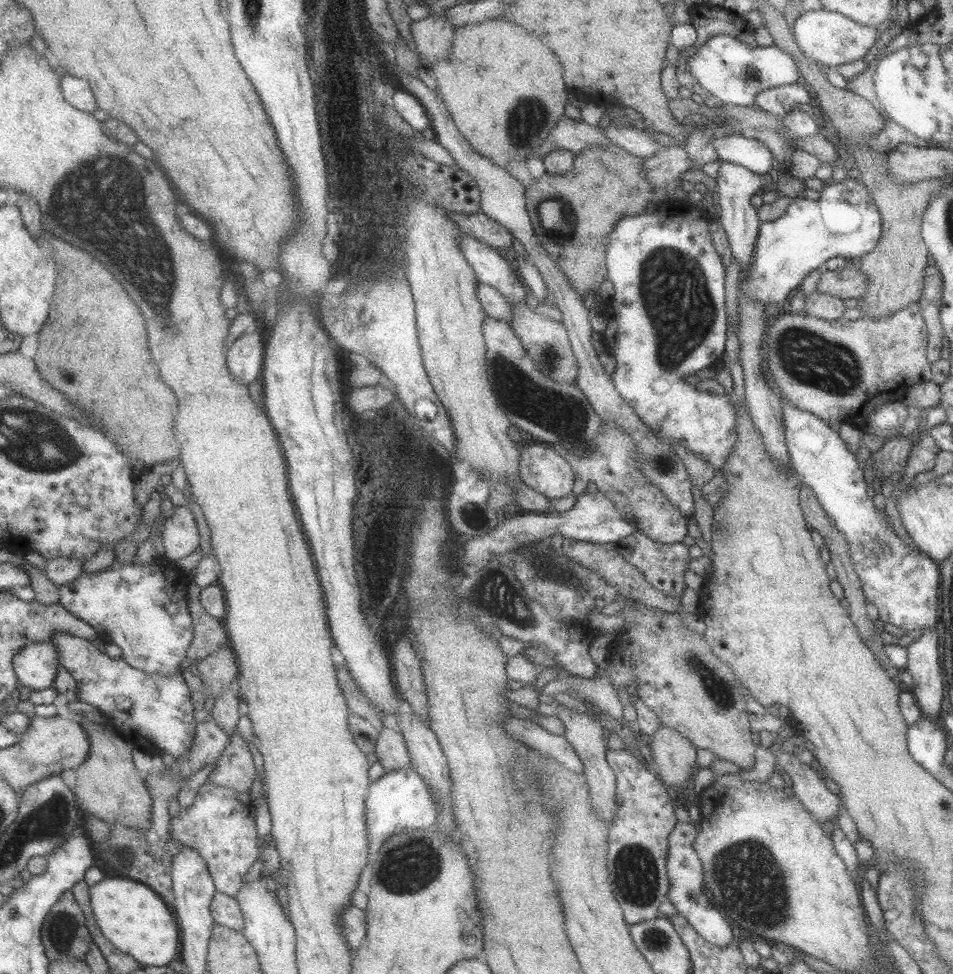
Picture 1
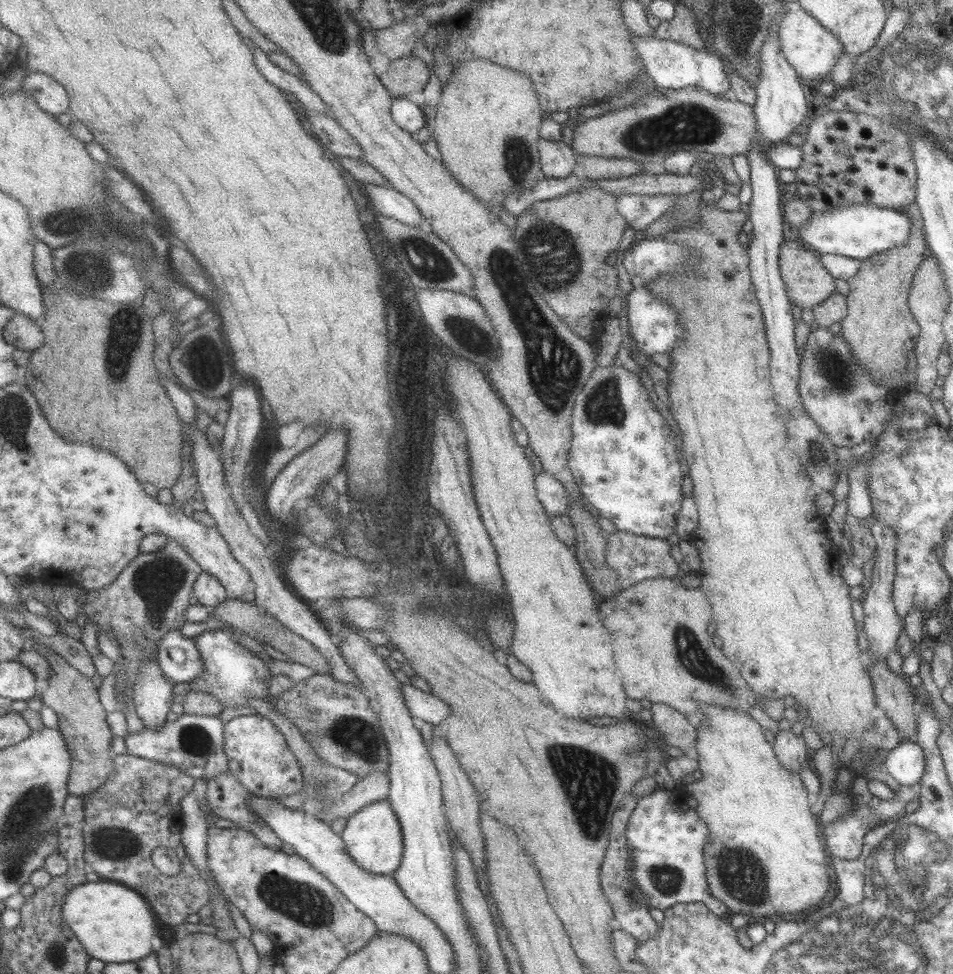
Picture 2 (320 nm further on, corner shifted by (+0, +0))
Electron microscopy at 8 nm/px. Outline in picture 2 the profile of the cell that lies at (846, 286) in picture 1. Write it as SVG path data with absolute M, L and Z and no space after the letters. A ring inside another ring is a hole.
M784 239L778 250L778 268L781 281L785 286L790 304L803 310L812 308L823 302L830 294L836 292L834 279L825 271L818 261L817 253L794 239Z

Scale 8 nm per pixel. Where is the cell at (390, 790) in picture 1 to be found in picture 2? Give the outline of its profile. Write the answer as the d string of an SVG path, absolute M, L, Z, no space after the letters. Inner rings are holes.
M386 800L368 804L346 819L340 837L351 860L365 872L377 875L390 875L399 866L402 855L401 827Z

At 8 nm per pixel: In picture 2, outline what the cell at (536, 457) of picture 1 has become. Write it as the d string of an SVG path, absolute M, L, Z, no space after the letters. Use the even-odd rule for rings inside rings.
M541 471L534 476L534 487L536 497L548 517L566 514L568 510L566 492L556 478L548 472Z

